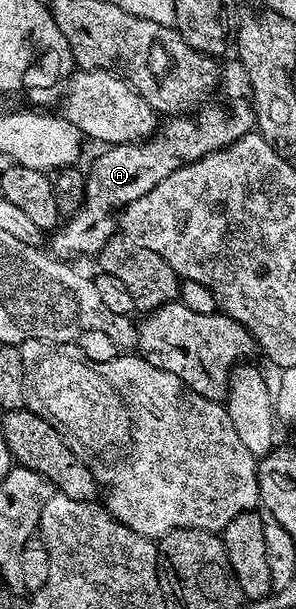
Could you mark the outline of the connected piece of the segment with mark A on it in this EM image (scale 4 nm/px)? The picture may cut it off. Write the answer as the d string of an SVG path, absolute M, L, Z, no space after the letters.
M232 61L220 68L220 91L221 103L210 102L202 106L201 115L175 115L166 118L155 134L144 141L106 146L105 152L87 168L85 199L81 209L64 220L65 227L63 223L52 232L52 254L62 261L72 260L72 255L96 256L110 237L118 234L119 223L115 216L121 208L131 201L139 201L143 193L151 193L151 189L155 189L155 185L159 185L159 181L163 181L163 177L175 169L199 161L250 134L255 127L253 93L250 78L241 63Z

